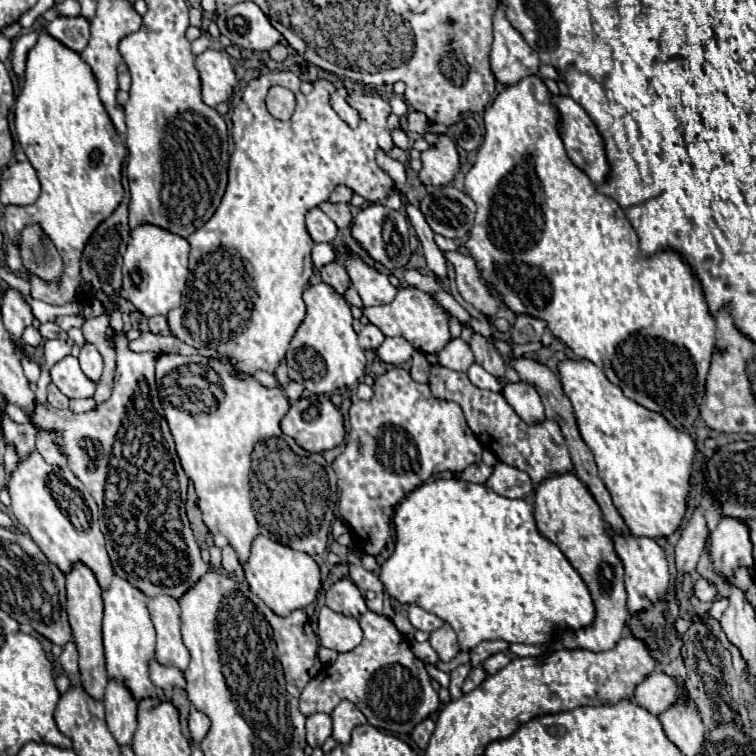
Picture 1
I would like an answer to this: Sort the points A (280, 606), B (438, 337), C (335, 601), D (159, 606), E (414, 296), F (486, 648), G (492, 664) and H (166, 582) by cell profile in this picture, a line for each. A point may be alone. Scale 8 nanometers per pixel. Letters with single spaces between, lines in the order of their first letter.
A
B E
C
D
F
G
H

